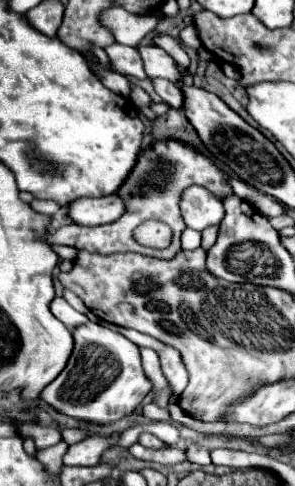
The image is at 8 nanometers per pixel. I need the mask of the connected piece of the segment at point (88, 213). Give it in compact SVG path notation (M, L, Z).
M109 195L109 197L81 197L75 199L69 207L69 217L77 223L77 225L105 225L105 223L113 223L121 217L121 213L125 211L123 201L117 195Z

